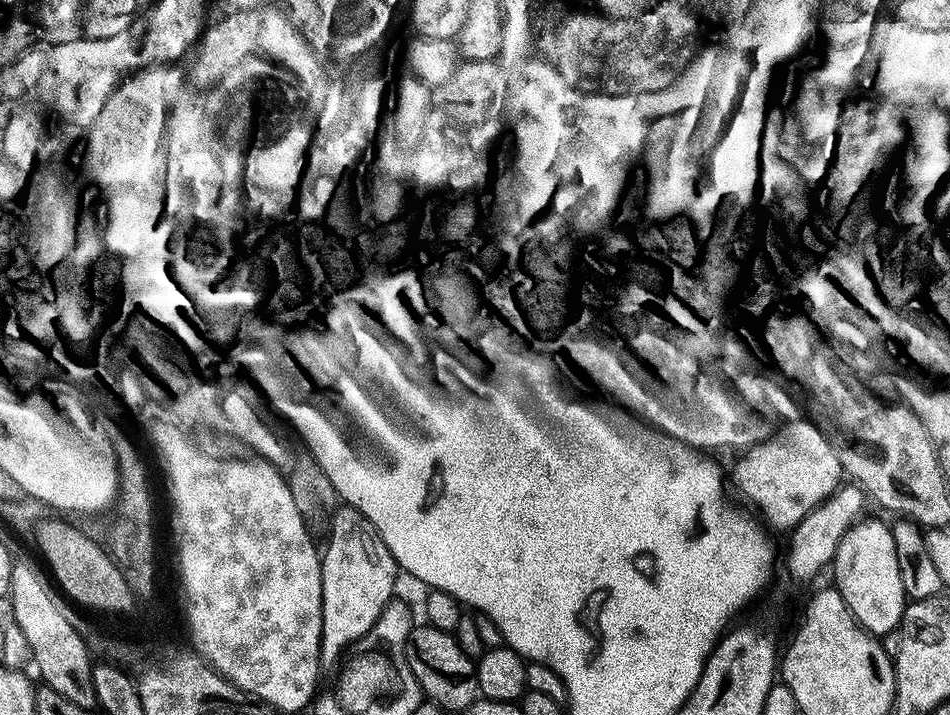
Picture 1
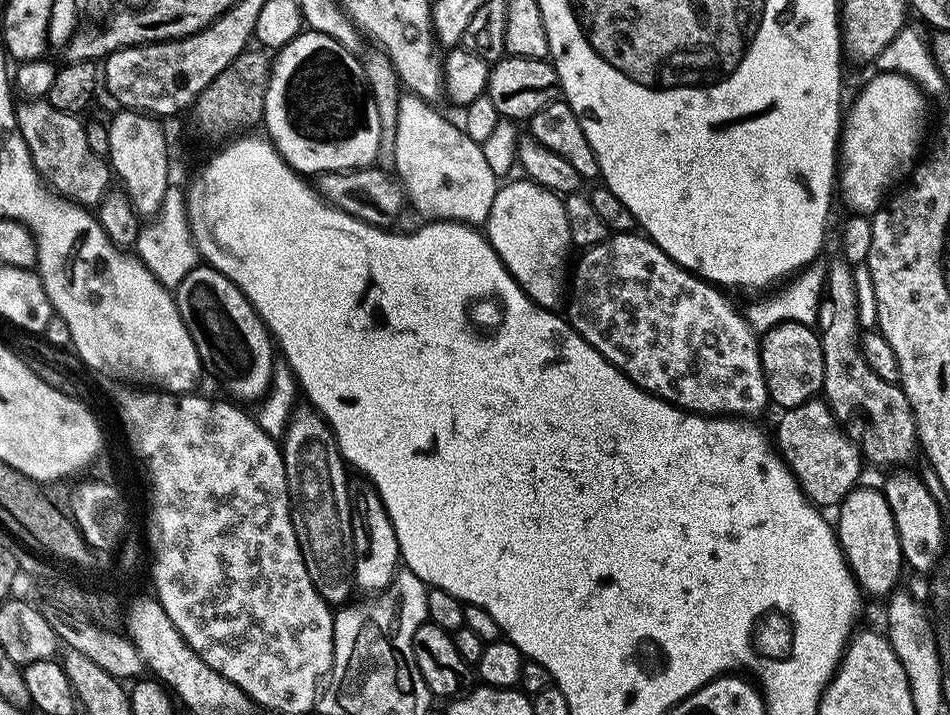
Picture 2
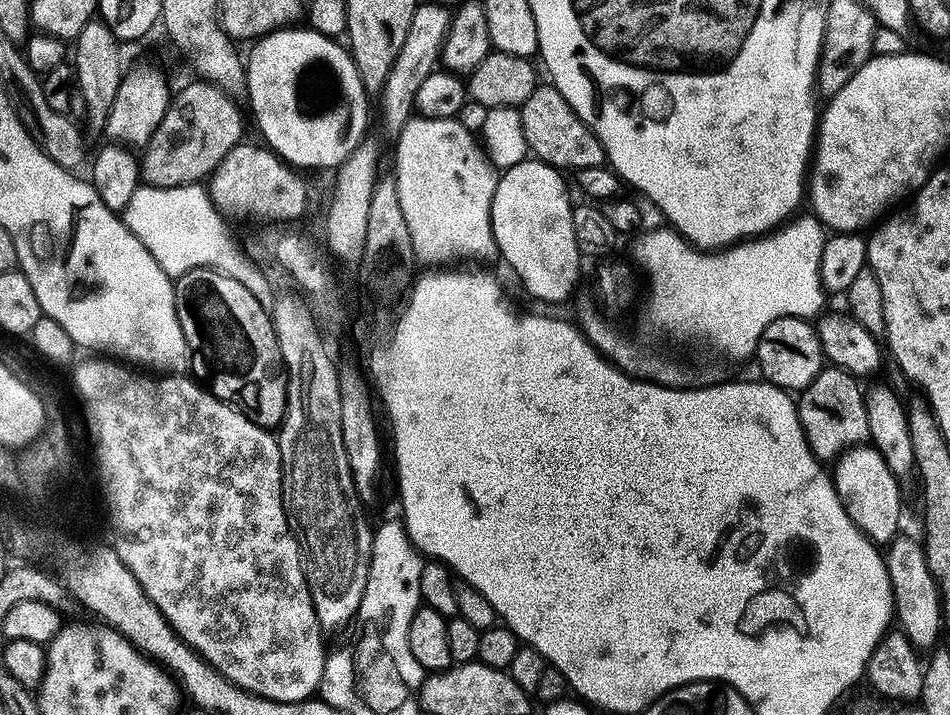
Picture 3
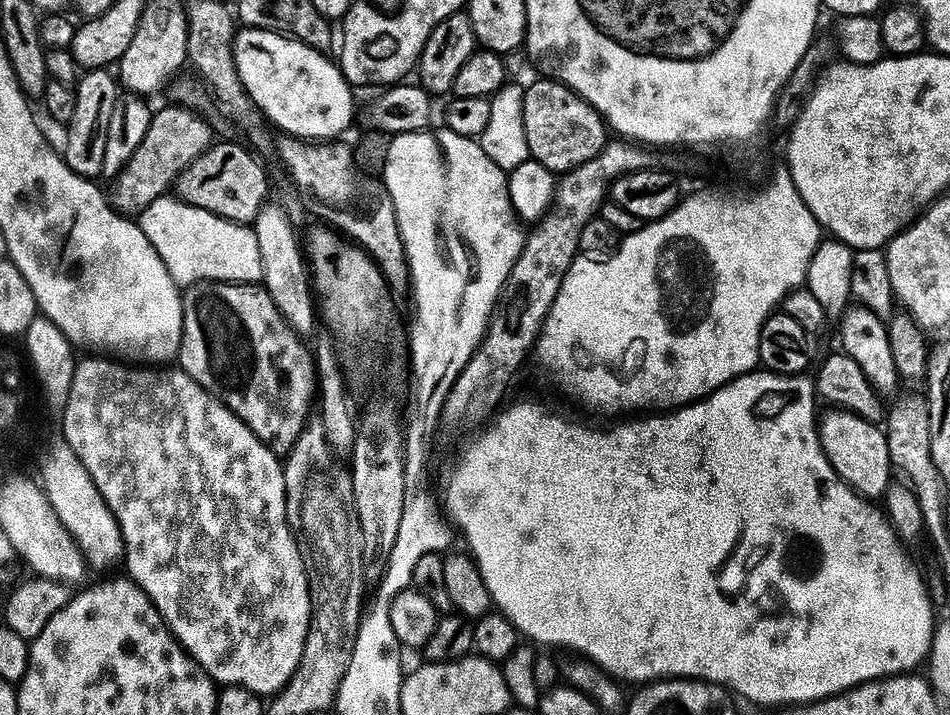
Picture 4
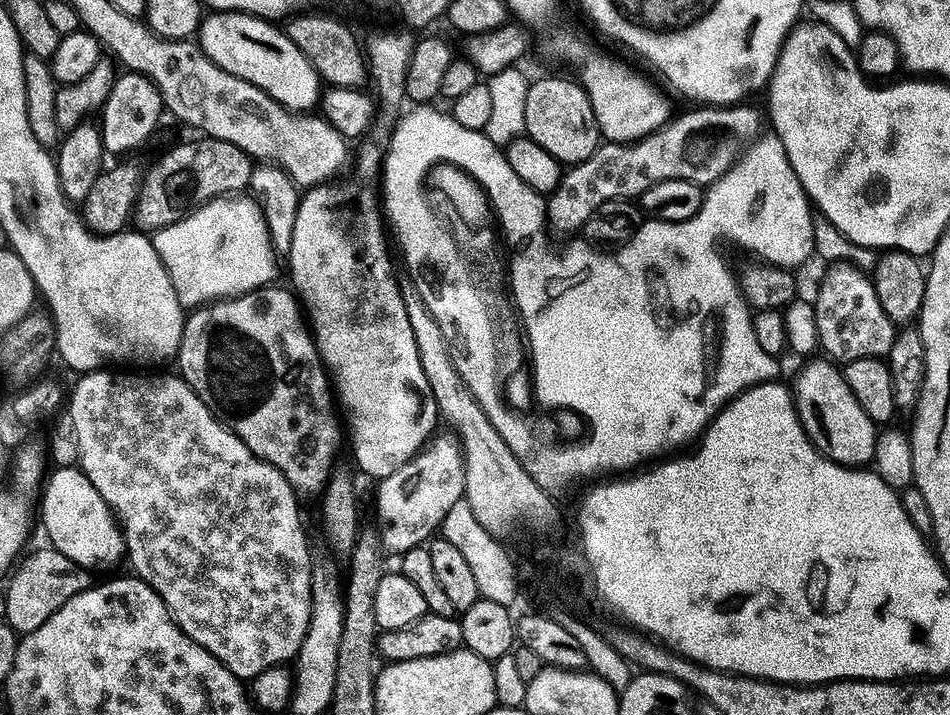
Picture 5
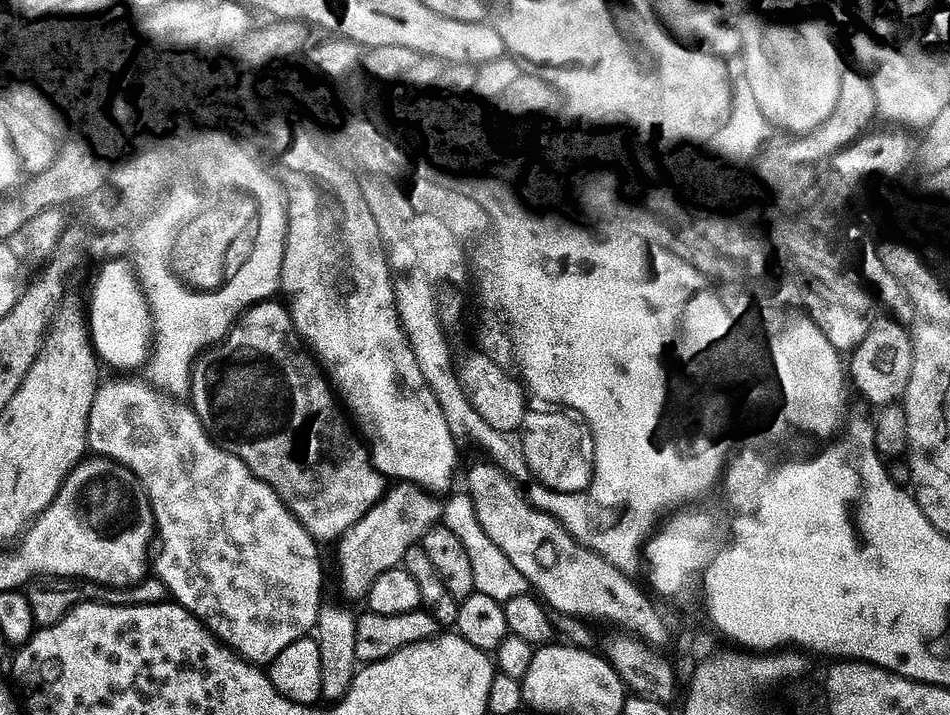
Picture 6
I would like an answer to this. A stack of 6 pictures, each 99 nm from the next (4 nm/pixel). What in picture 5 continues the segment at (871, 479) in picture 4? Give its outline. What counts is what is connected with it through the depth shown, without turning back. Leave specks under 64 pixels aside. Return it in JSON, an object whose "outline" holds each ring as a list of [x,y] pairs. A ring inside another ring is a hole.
{"outline":[[[831,359],[812,360],[796,376],[796,388],[794,384],[794,399],[796,401],[796,413],[800,415],[802,426],[811,442],[820,454],[827,460],[832,460],[844,468],[867,469],[875,458],[876,442],[878,437],[878,425],[867,416],[866,410],[858,402],[854,392],[847,384],[845,373]]]}

